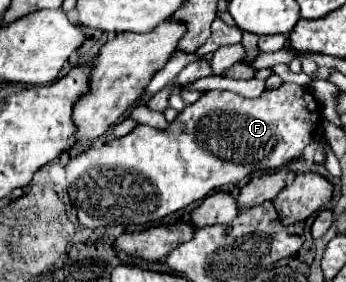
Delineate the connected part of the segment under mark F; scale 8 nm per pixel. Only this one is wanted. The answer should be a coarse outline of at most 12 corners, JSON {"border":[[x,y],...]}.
{"border":[[310,88],[208,90],[66,166],[80,224],[148,224],[302,154]]}

